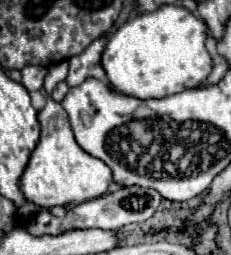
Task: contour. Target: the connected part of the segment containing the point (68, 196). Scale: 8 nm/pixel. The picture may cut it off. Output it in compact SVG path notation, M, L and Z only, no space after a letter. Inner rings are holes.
M48 97L46 107L40 111L40 123L42 123L40 143L34 149L20 181L24 195L44 209L56 205L78 205L88 199L106 195L108 185L112 183L112 169L102 159L88 155L76 143L64 107Z

